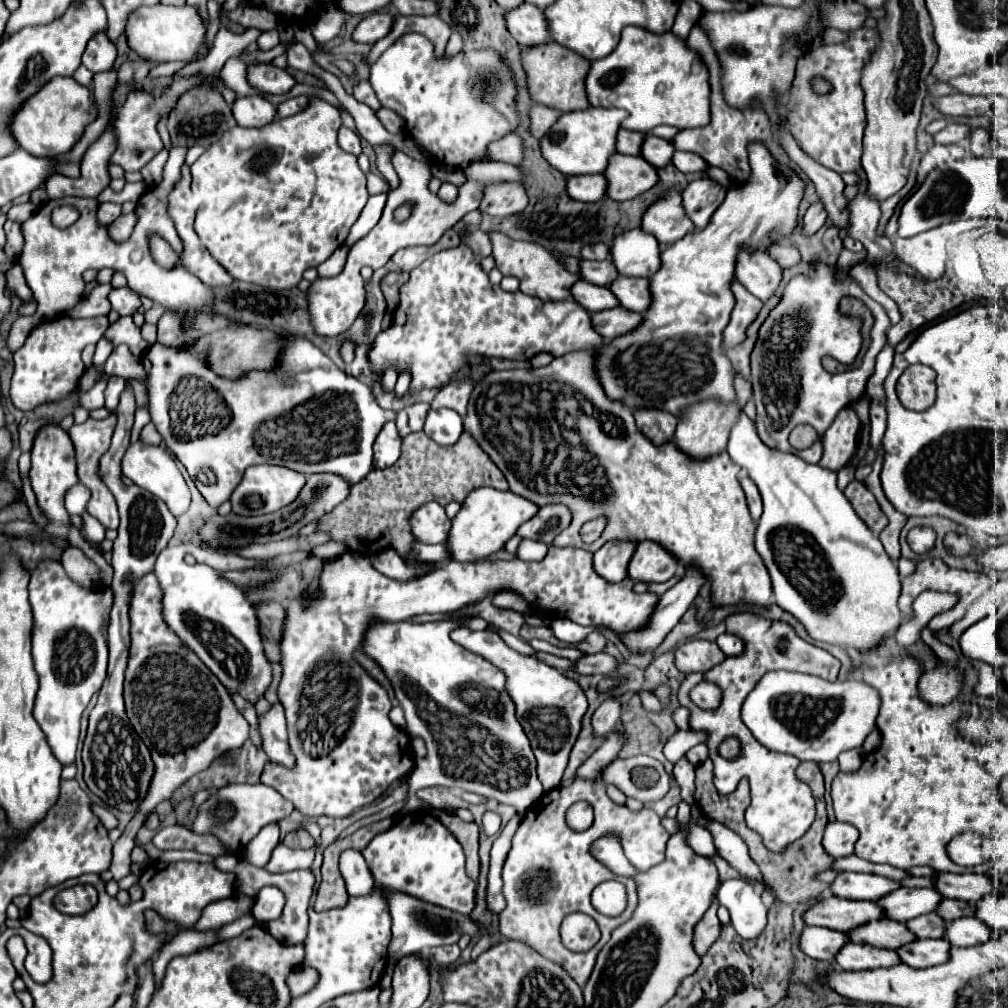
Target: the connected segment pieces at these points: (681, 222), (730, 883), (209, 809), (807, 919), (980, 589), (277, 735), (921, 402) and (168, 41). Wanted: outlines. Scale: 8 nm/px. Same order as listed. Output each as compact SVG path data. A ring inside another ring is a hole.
M679 188L665 190L663 196L645 210L641 228L653 234L659 244L671 244L691 234L695 226L681 206L681 190Z
M725 880L719 888L719 902L729 910L731 924L739 936L757 938L767 924L767 908L747 880Z
M229 784L221 790L217 790L201 808L199 808L199 816L195 820L193 832L197 834L213 834L217 836L227 848L231 848L233 852L237 852L239 848L245 848L249 844L249 840L253 840L257 836L257 832L271 822L279 822L283 818L287 818L293 812L293 804L287 802L275 788L265 786L265 784ZM219 802L231 802L235 806L235 816L229 822L217 822L213 818L213 810Z
M835 896L819 898L803 914L803 922L807 926L823 926L837 932L851 932L853 926L861 926L879 918L883 918L883 912L875 902L855 902Z
M925 558L917 564L915 572L901 578L901 584L903 584L903 590L901 590L901 598L899 598L899 608L903 612L903 616L911 616L911 604L913 600L917 598L917 594L921 594L923 590L929 590L929 588L939 588L939 592L953 592L959 596L959 604L949 610L949 612L943 612L943 614L937 614L931 622L929 622L929 630L931 632L937 632L941 628L949 628L953 626L957 620L961 620L969 608L969 604L973 604L977 598L981 598L991 586L993 586L993 578L983 574L983 572L967 572L967 570L955 570L955 568L947 568L941 560L933 560L933 558Z
M281 704L271 706L271 710L259 718L259 732L269 760L285 768L295 768L295 756L287 744L287 724Z
M923 364L909 366L897 380L897 396L907 410L927 410L935 402L935 370Z
M157 4L157 6L141 6L135 12L131 12L127 18L125 36L129 48L137 52L141 58L153 62L173 62L173 60L189 62L201 48L201 42L205 40L205 26L197 14L197 8L193 6Z

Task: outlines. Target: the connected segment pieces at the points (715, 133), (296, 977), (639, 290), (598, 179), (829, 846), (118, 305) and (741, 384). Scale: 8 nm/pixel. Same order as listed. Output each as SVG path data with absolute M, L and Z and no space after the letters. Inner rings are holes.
M695 26L687 38L687 48L695 50L699 54L699 58L703 60L707 72L709 72L709 84L711 84L711 94L709 94L709 112L711 112L711 122L703 128L691 128L691 130L679 130L675 134L675 138L671 140L671 144L675 146L675 150L685 150L685 152L693 152L693 154L699 154L709 166L715 166L715 168L721 168L727 172L727 176L731 178L733 186L743 186L749 178L749 160L747 160L747 146L751 142L761 142L767 150L771 150L771 156L781 164L781 166L787 166L791 164L785 150L775 142L773 138L773 132L771 132L771 126L769 126L769 118L763 114L763 110L759 108L749 108L745 112L739 112L739 110L731 110L725 102L723 102L723 96L721 96L721 84L719 84L719 78L721 78L721 70L719 70L719 62L715 58L715 52L711 50L711 44L707 42L705 34Z
M314 970L314 973L310 973L310 976L302 976L301 973L290 973L287 976L287 986L289 986L293 996L301 996L307 990L311 990L311 986L316 984L317 980L318 974L316 970Z
M619 276L607 286L613 296L617 298L619 306L643 314L647 306L651 304L651 294L649 294L649 278L627 278Z
M603 174L567 178L567 194L579 202L595 202L603 198L605 188L607 188L607 180L603 180Z
M831 822L825 828L825 836L821 844L829 856L843 858L853 854L853 846L857 838L859 838L859 830L855 830L855 826L845 822Z
M127 286L123 288L117 288L117 290L111 290L109 294L109 302L111 302L111 308L119 314L119 316L131 316L139 310L141 306L141 300L135 292L127 290Z
M735 374L735 390L739 394L739 406L743 408L751 396L751 384L747 380L743 380L739 374Z

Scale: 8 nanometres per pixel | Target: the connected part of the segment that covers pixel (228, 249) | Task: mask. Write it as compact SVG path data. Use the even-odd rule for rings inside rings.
M311 96L307 110L291 118L273 120L263 128L237 126L229 130L191 166L191 190L197 206L195 232L211 256L233 278L277 290L295 288L307 268L319 266L345 244L369 194L357 156L343 152L337 144L339 126L341 112L329 102Z

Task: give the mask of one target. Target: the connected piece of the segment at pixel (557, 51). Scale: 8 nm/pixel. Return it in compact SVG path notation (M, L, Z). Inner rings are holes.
M551 40L521 50L521 64L527 74L527 90L537 104L555 108L557 112L573 112L589 108L585 94L585 76L589 70L589 60Z

